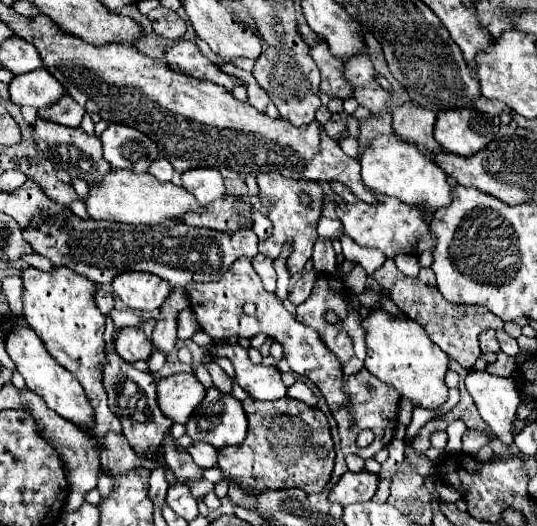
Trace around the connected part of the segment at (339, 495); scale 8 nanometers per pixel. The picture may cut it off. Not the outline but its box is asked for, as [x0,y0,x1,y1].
[329,471,379,507]

